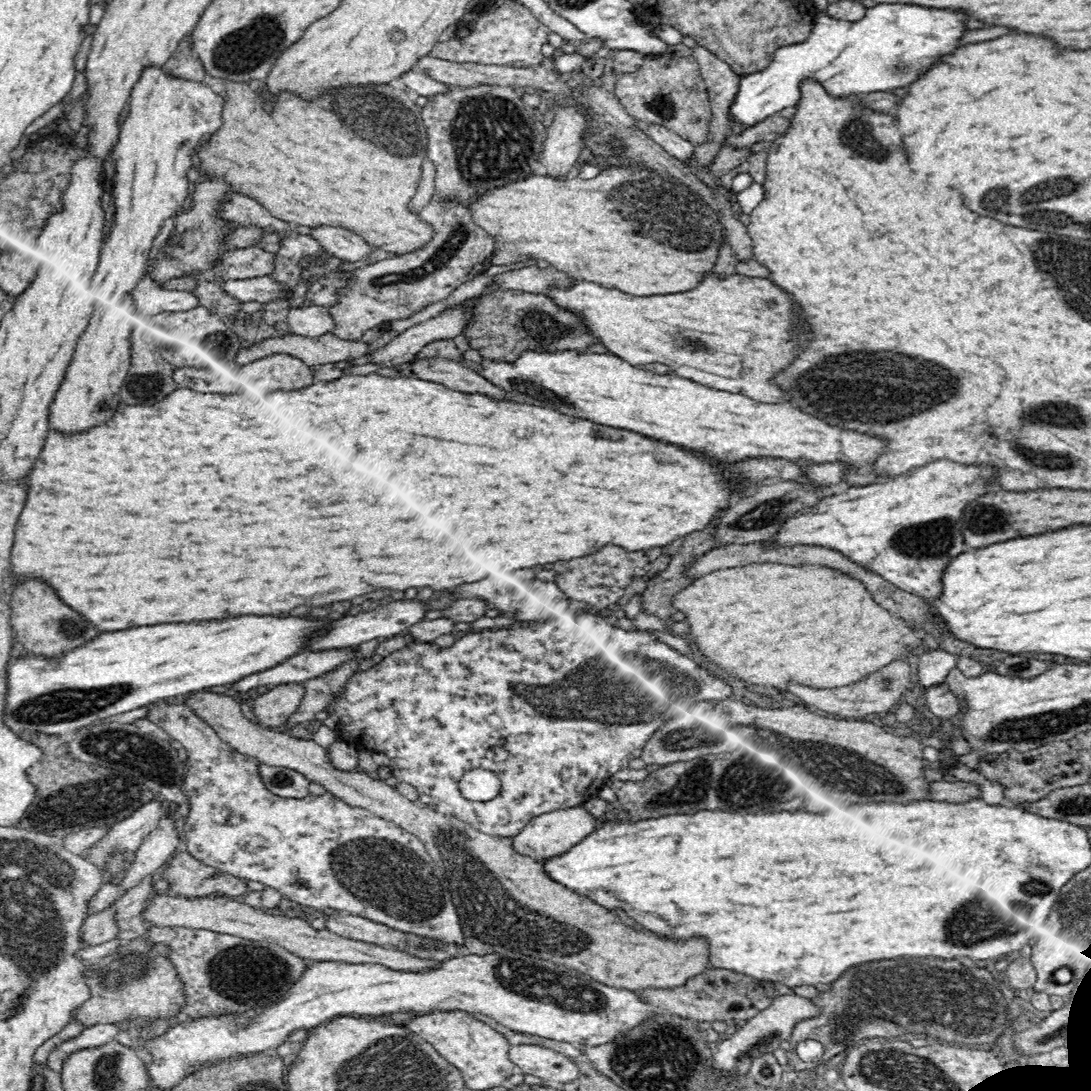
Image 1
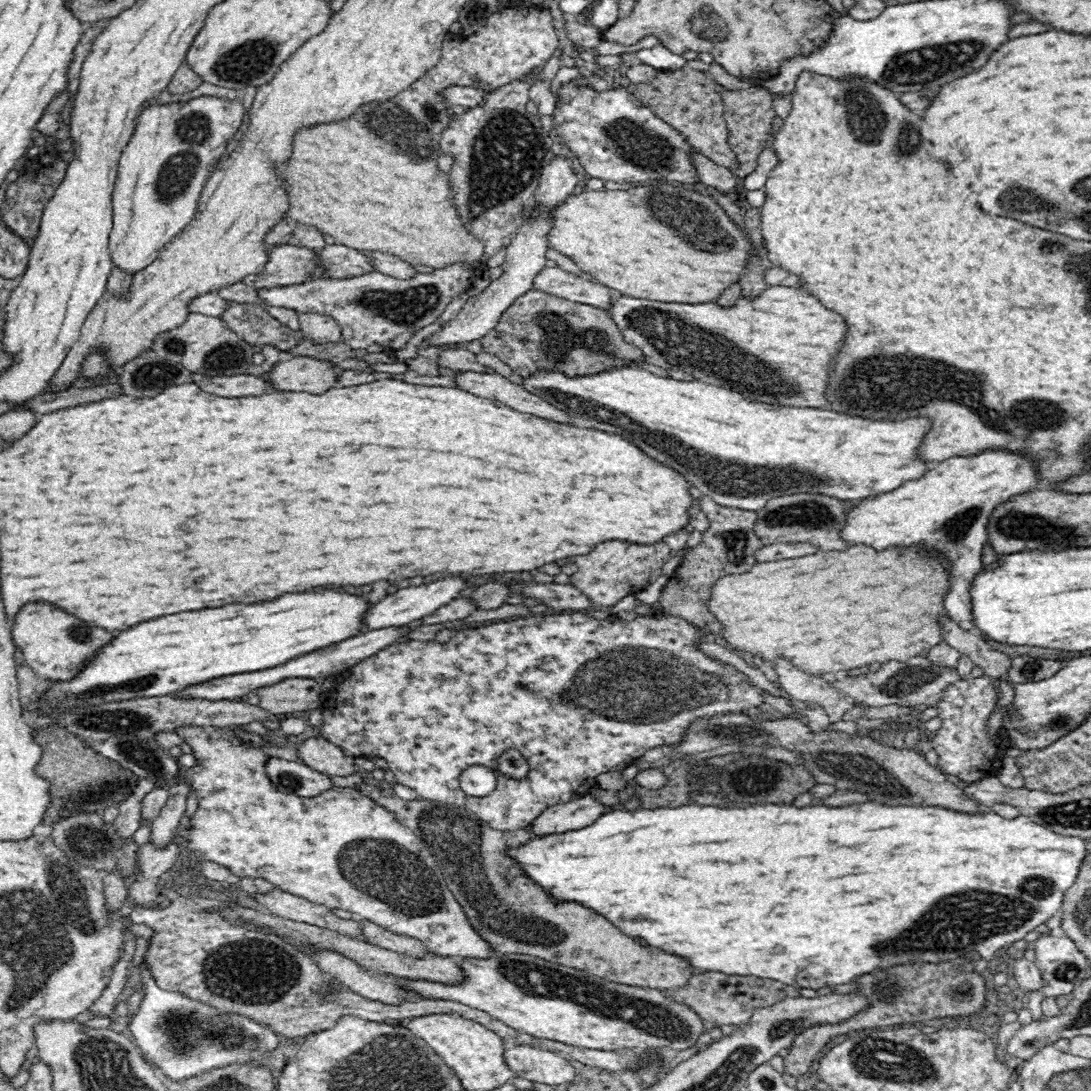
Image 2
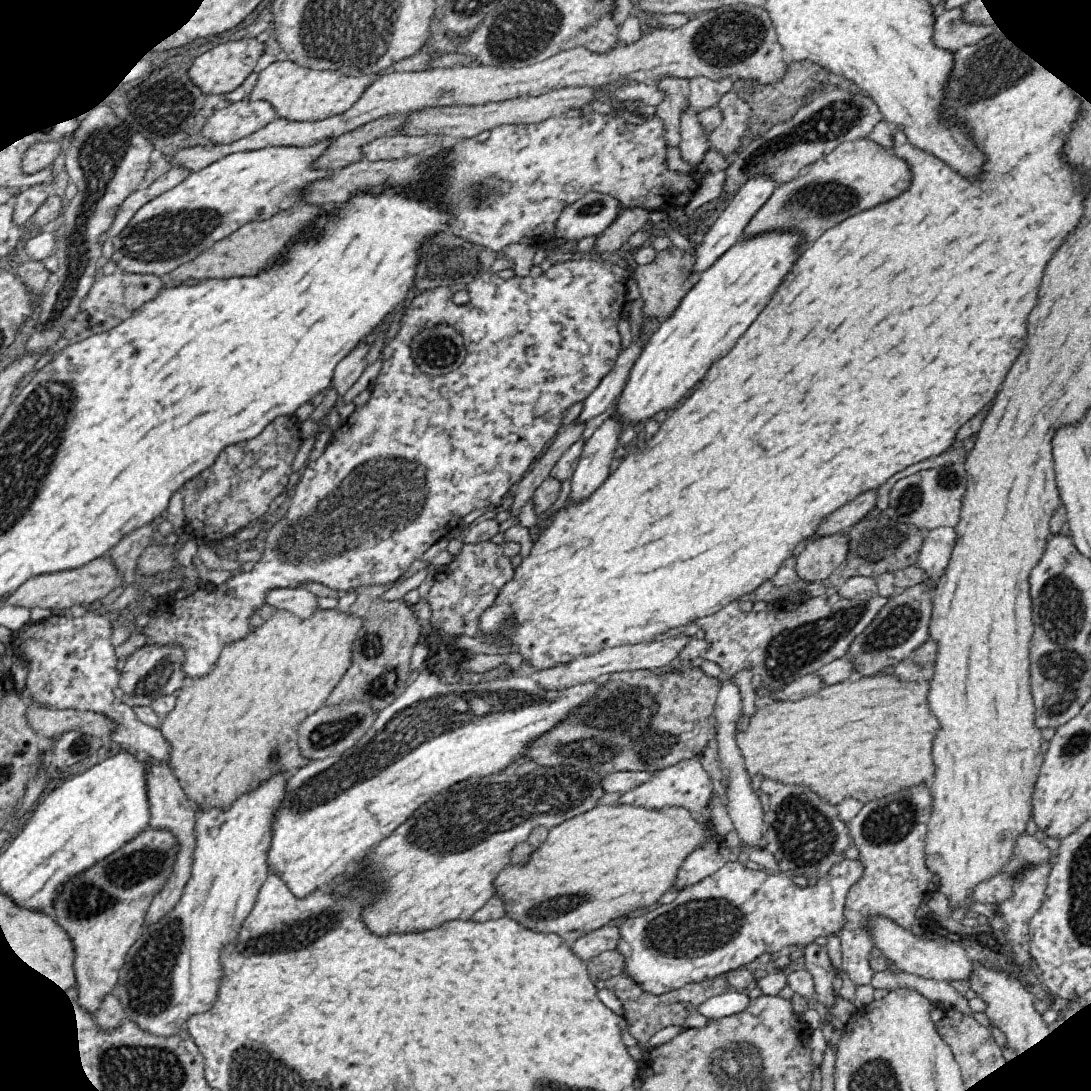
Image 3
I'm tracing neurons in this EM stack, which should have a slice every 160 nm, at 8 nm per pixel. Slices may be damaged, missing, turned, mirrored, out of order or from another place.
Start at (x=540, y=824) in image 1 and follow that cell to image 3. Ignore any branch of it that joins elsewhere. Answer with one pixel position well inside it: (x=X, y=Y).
(x=346, y=372)

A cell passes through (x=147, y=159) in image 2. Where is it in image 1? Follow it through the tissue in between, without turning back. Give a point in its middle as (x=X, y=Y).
(x=168, y=116)

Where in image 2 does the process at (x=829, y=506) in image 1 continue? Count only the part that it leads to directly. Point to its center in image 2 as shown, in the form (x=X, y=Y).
(x=948, y=511)

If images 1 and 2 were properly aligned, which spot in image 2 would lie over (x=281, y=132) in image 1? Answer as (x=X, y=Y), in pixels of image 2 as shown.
(x=286, y=135)

